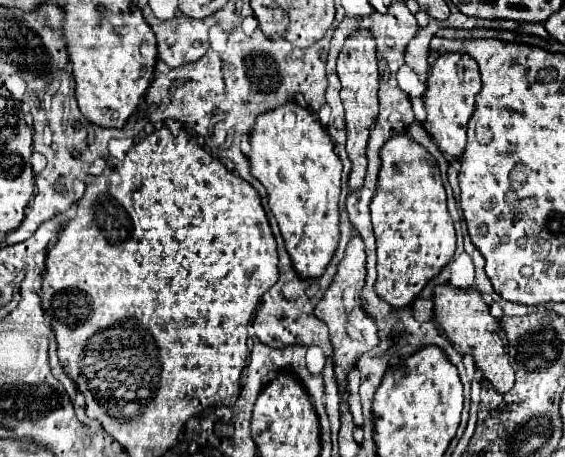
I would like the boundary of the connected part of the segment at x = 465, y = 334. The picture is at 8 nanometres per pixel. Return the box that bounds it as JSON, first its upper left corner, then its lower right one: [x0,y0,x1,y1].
[433,284,515,394]

